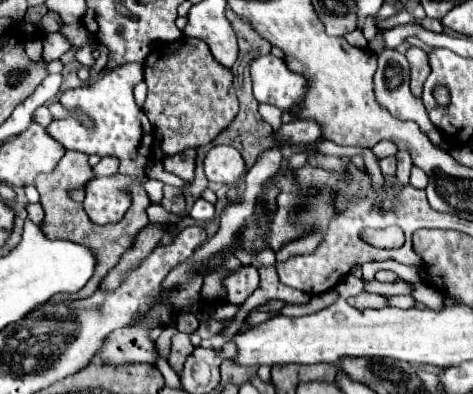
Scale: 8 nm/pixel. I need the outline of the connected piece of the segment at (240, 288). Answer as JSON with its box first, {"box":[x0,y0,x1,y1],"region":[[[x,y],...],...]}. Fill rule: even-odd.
{"box":[225,267,259,303],"region":[[[241,267],[233,275],[225,279],[227,287],[227,301],[231,303],[243,303],[259,285],[259,273],[255,267]]]}

